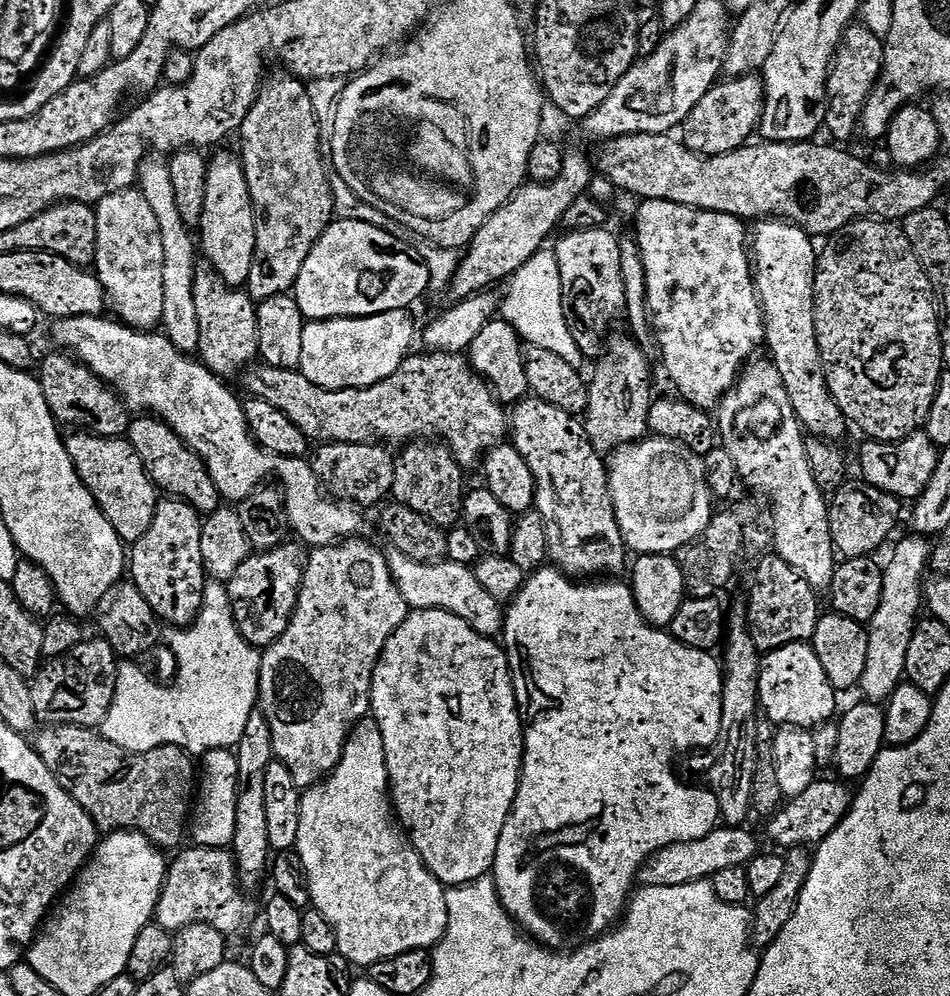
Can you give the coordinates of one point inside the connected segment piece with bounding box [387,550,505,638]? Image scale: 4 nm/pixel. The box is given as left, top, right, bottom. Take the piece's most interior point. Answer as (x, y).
(455, 588)

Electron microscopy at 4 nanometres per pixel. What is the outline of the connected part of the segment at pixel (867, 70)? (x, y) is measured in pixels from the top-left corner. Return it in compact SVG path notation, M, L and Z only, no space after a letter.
M853 22L844 32L840 45L836 47L836 55L832 57L832 66L828 69L828 109L824 119L824 128L833 136L836 142L848 140L857 135L860 126L860 115L866 106L866 98L870 98L870 90L876 85L876 79L884 65L884 42L881 37L874 35L863 22Z

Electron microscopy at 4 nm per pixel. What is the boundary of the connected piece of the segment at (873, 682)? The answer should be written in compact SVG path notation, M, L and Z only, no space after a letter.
M911 534L896 544L888 564L883 565L884 585L882 586L882 602L874 618L869 620L868 657L866 670L862 670L859 691L864 691L863 699L868 702L884 702L894 694L894 690L905 679L906 650L910 646L910 638L914 634L922 613L922 589L926 583L924 568L930 564L930 544L923 535Z

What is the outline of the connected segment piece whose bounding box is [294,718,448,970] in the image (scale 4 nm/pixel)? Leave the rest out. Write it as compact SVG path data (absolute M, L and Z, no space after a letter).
M365 718L352 727L352 732L348 735L348 741L342 750L342 758L336 769L332 775L320 781L319 784L307 789L300 797L300 805L302 806L302 818L298 822L298 842L294 850L302 858L302 866L306 866L306 878L310 882L310 894L312 895L311 907L317 908L322 914L322 918L326 918L326 922L330 922L330 926L334 926L337 953L343 956L349 965L355 966L357 969L360 967L368 970L372 965L382 962L386 958L394 958L398 954L406 954L410 950L435 949L448 925L446 888L438 878L434 878L434 874L430 874L430 870L422 862L418 850L414 850L410 838L401 828L399 820L396 819L388 787L386 742L382 742L382 726L378 726L376 720Z

